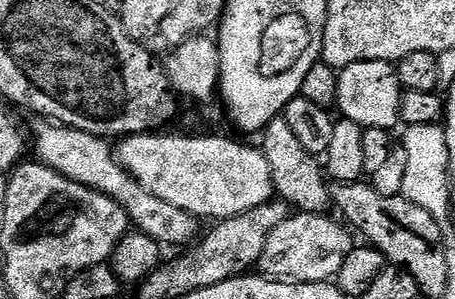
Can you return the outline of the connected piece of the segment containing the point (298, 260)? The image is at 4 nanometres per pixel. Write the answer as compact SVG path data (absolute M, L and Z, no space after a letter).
M321 212L290 213L289 218L283 220L283 224L279 224L279 228L275 228L267 238L267 248L263 248L259 263L260 273L279 282L329 282L336 279L343 268L343 260L347 260L353 251L355 239L336 217L325 217L329 216Z

